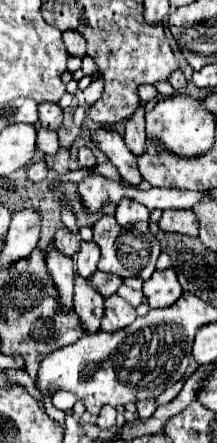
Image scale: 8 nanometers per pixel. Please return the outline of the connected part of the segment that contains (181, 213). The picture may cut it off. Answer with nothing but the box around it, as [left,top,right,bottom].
[159,210,199,236]

